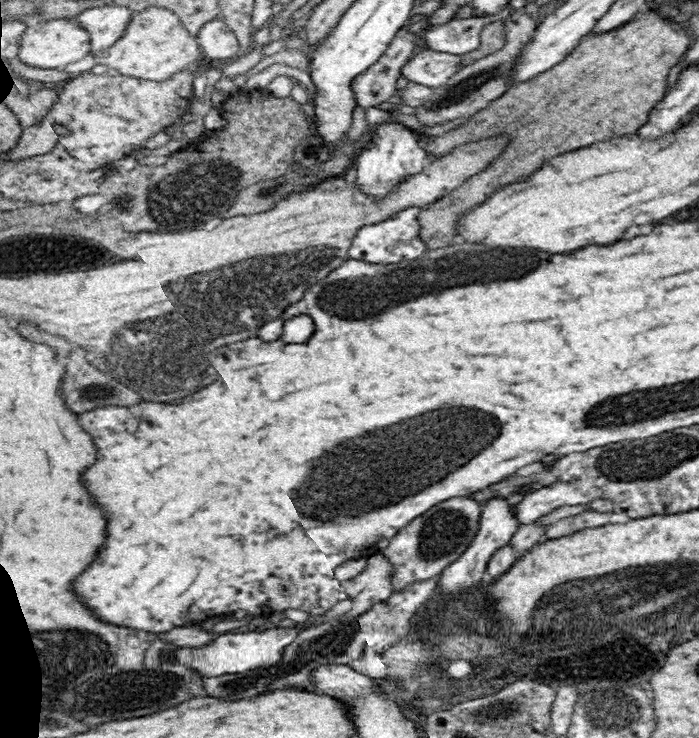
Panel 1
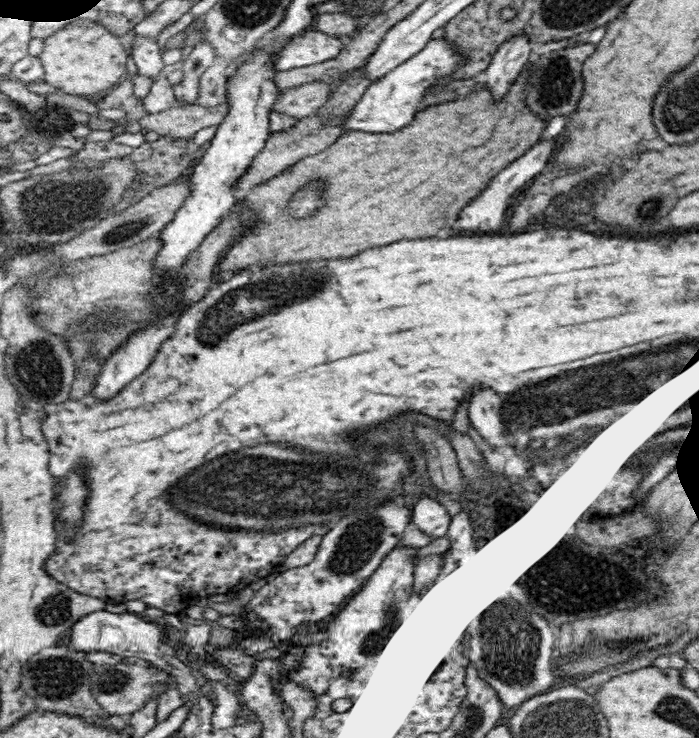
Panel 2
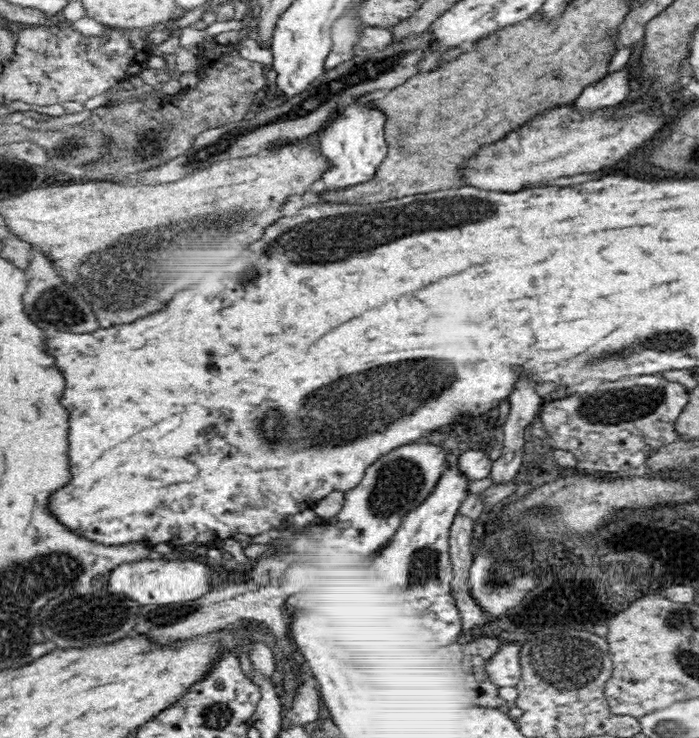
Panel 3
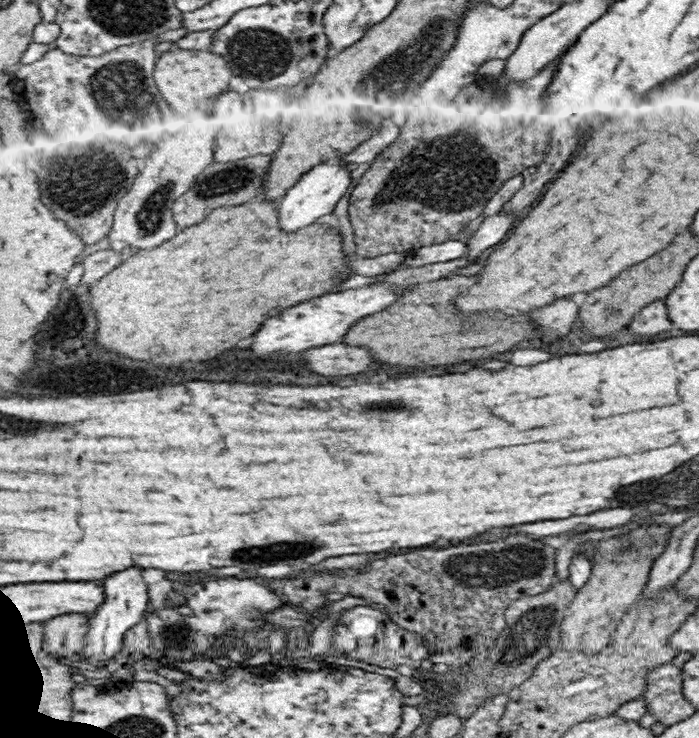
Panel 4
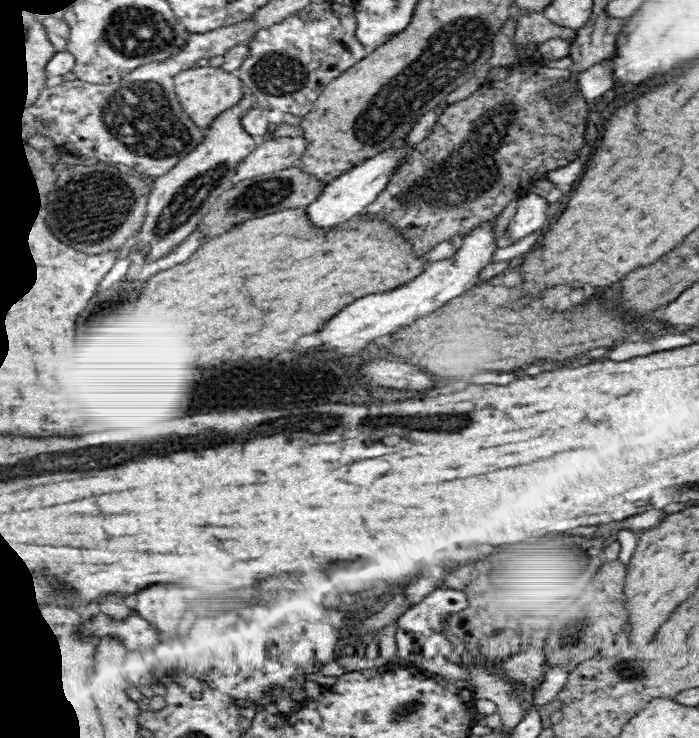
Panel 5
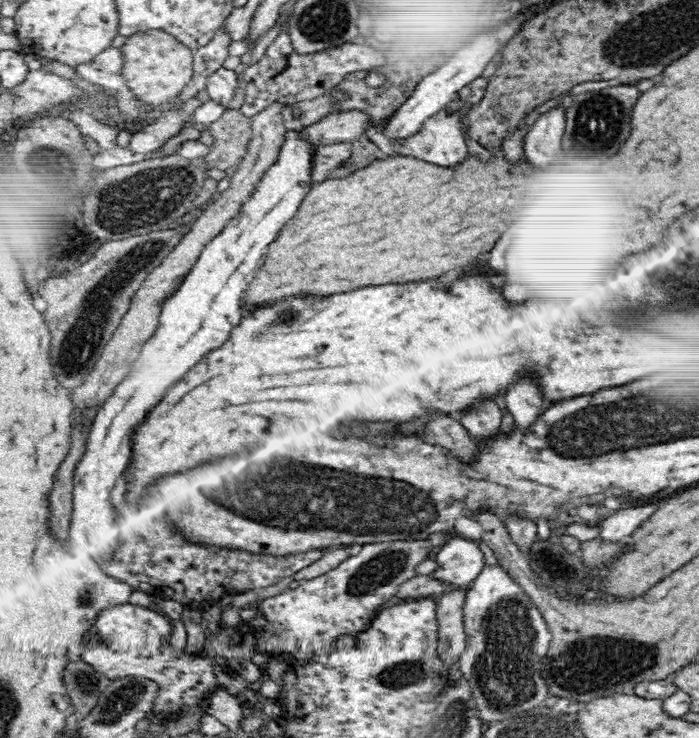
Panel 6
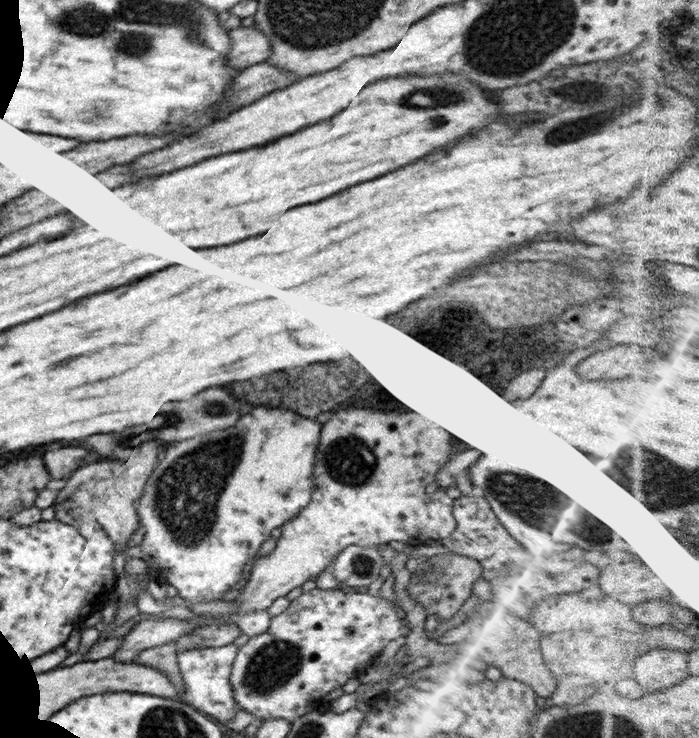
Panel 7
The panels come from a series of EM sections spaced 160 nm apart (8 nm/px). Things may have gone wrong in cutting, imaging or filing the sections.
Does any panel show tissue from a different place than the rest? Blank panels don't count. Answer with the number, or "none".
7

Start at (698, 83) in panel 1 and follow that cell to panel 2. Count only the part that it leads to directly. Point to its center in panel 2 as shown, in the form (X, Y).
(486, 214)

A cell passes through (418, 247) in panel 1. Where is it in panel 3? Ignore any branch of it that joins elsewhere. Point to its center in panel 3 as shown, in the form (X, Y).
(356, 141)

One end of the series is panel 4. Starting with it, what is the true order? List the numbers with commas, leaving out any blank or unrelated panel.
4, 5, 6, 2, 3, 1

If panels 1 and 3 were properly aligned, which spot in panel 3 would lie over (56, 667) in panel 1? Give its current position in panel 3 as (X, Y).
(4, 588)

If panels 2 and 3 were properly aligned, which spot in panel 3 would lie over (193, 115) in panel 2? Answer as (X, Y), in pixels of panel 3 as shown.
(242, 63)

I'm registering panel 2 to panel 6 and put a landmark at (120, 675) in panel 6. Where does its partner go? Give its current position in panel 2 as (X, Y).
(91, 674)

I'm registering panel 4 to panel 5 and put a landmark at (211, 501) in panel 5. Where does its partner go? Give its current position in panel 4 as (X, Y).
(185, 477)

